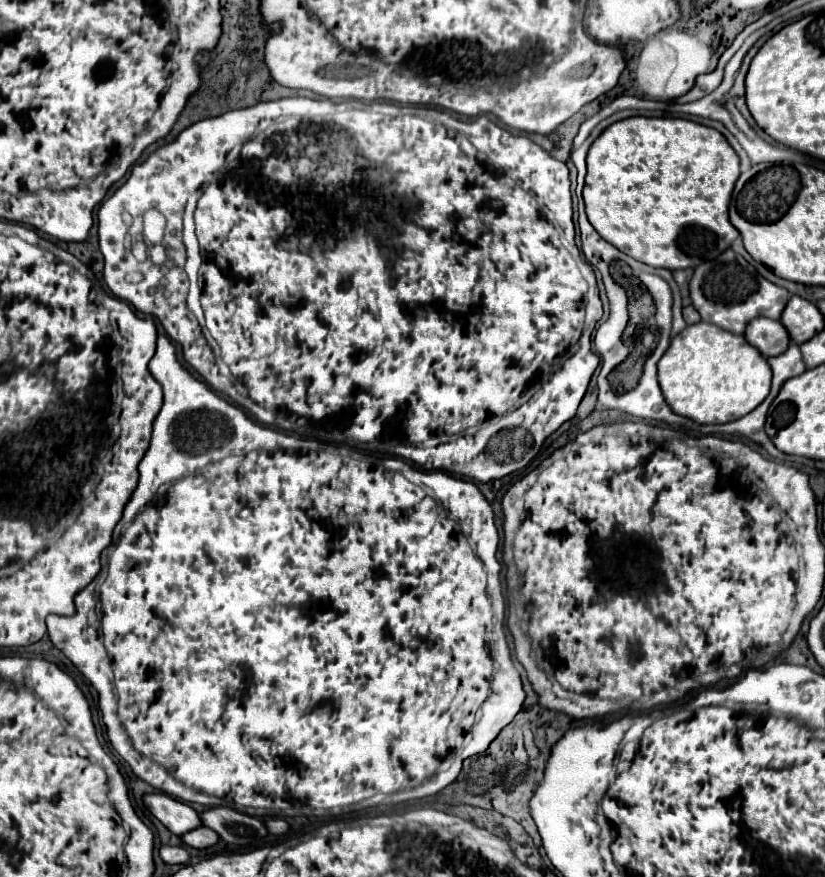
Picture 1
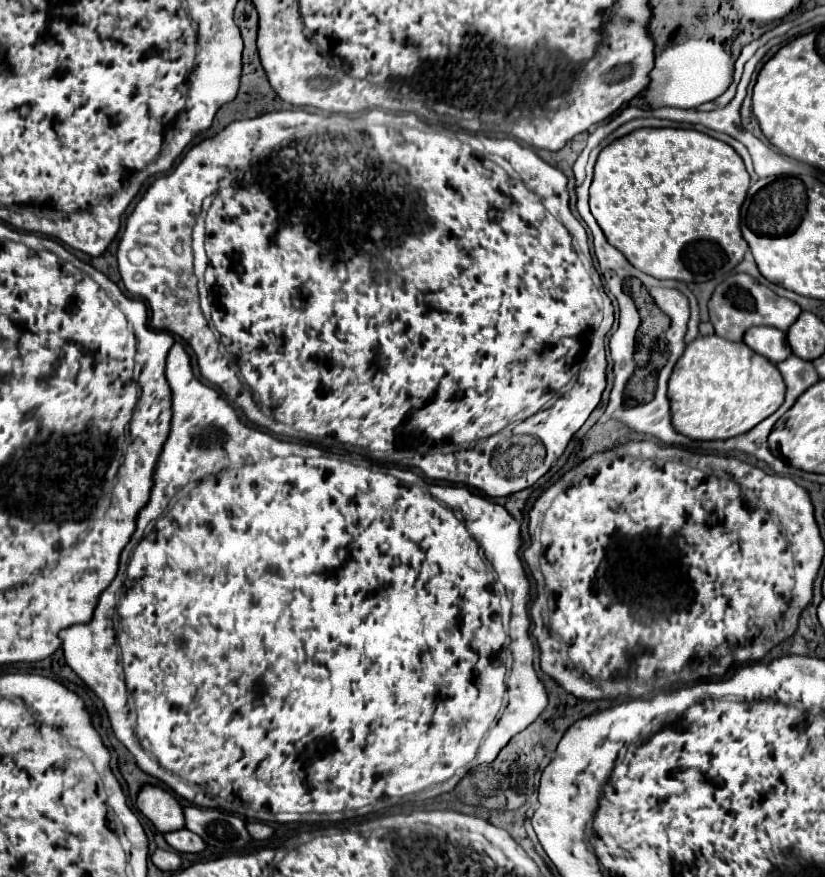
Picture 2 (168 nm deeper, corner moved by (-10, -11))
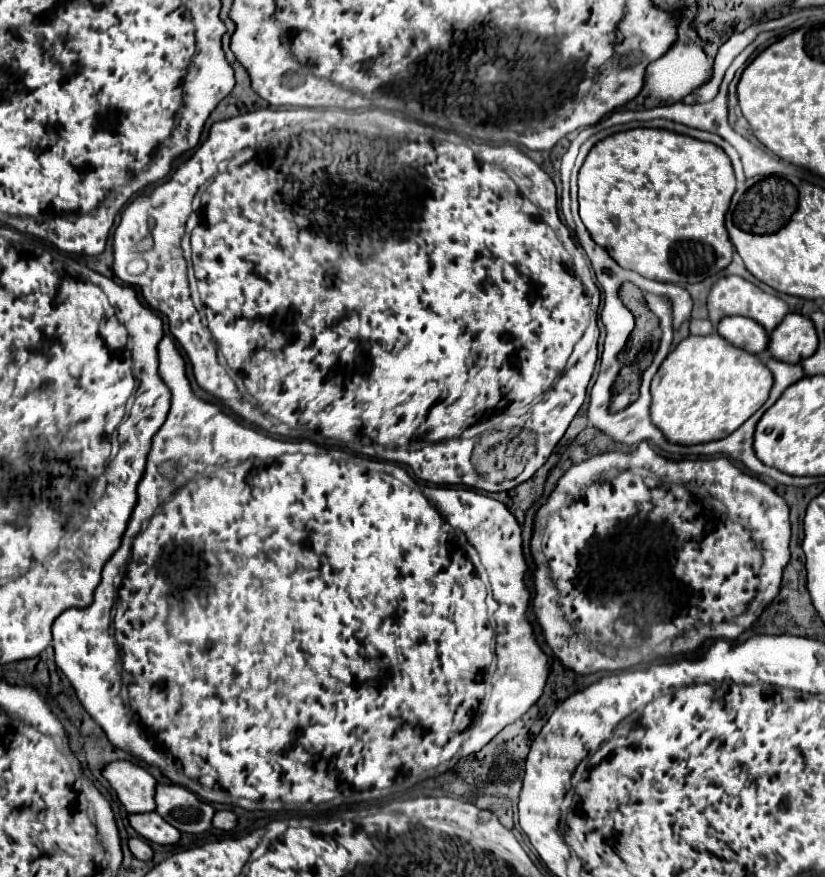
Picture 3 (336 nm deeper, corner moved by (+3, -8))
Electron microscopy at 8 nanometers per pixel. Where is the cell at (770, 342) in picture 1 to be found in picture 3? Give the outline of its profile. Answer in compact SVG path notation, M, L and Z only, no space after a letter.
M726 316L726 320L720 320L716 326L718 334L728 340L730 344L752 352L752 354L762 354L768 348L768 334L766 330L744 316Z

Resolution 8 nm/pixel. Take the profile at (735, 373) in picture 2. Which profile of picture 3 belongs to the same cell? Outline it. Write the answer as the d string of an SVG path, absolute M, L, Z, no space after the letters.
M718 334L688 336L668 354L668 358L662 362L662 366L652 378L650 418L652 424L660 428L666 440L672 444L692 446L692 444L714 442L738 430L768 400L770 388L772 388L770 370L766 368L764 360L758 358L756 354L732 346Z

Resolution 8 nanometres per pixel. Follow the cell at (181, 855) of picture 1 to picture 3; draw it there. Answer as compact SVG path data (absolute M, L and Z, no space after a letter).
M130 838L128 840L128 848L138 860L150 860L152 858L152 848L140 838Z

